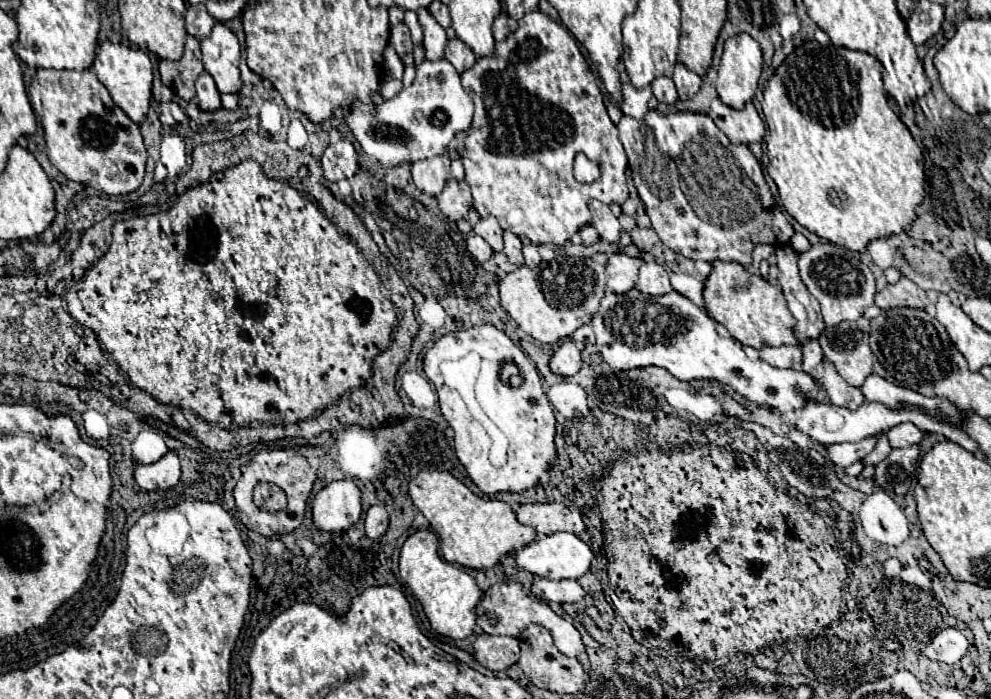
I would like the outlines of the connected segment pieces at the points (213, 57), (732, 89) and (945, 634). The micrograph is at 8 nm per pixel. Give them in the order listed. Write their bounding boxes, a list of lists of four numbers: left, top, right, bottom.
[[201,22,241,92],[717,32,763,110],[923,628,967,664]]

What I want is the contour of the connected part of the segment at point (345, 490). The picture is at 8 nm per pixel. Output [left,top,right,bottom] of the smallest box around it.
[313,480,361,532]

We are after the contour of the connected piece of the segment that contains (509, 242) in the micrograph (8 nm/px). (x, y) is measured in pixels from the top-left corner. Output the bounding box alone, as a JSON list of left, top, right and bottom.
[503,232,523,266]

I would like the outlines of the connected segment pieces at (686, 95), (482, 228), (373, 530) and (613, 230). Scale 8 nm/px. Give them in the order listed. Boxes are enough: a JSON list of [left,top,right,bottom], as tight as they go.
[[673,64,701,100],[473,216,503,252],[365,506,389,538],[589,200,623,242]]

